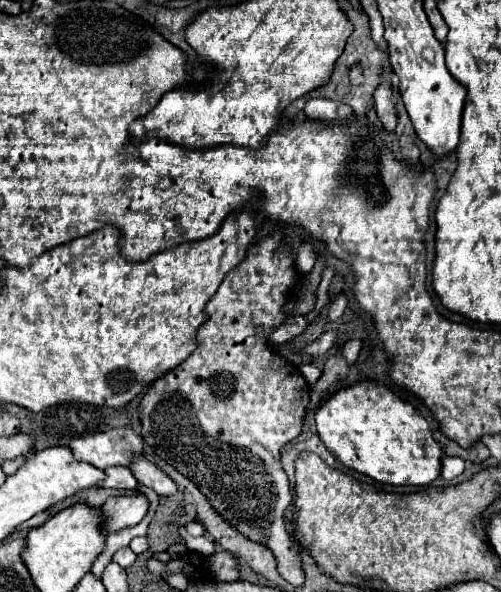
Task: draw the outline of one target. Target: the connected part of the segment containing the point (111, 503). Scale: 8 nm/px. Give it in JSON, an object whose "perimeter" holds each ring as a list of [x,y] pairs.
{"perimeter":[[[143,493],[109,497],[103,505],[103,515],[107,519],[107,533],[121,531],[125,527],[137,525],[149,509],[149,501]]]}

